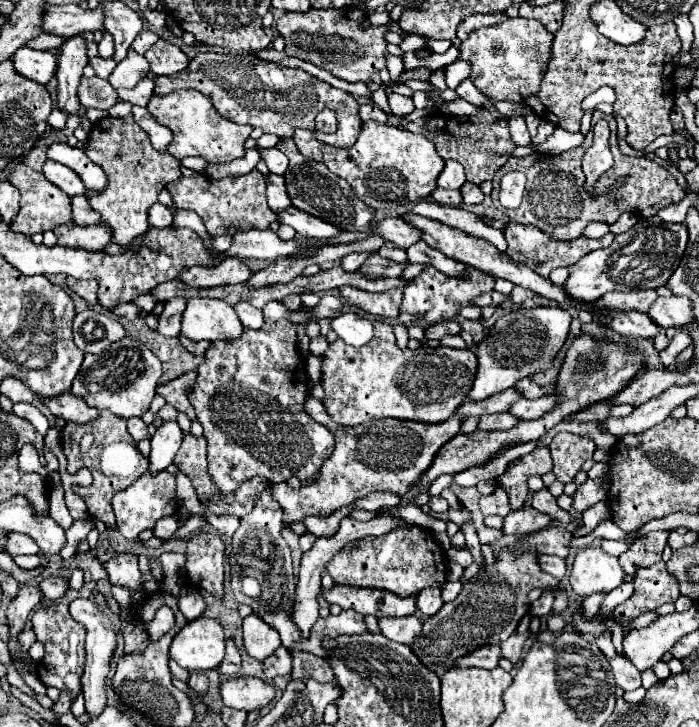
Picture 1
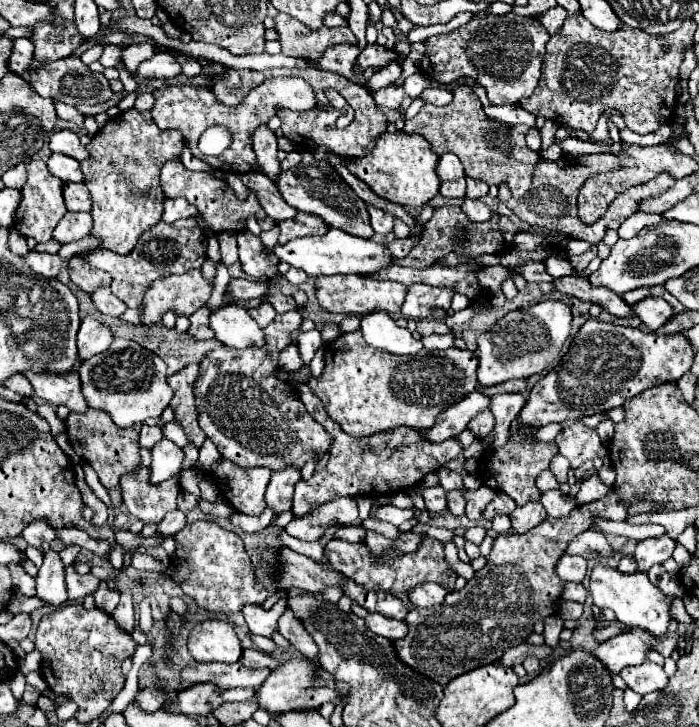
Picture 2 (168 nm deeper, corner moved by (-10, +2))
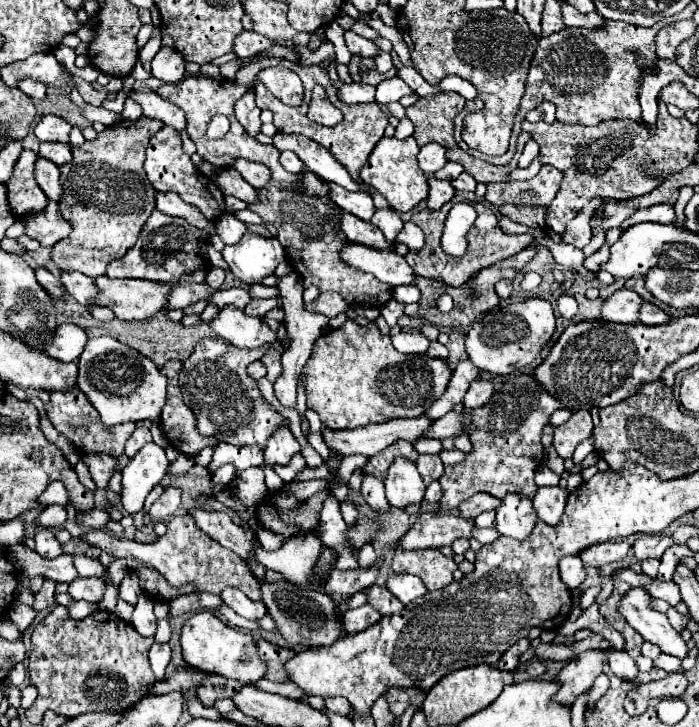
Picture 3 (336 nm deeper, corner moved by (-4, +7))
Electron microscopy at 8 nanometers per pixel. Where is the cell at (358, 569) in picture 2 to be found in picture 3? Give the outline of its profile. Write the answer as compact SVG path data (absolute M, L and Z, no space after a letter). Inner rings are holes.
M396 549L392 561L394 573L410 573L420 577L428 591L444 589L450 585L454 581L456 569L458 565L450 557L444 557L438 549Z

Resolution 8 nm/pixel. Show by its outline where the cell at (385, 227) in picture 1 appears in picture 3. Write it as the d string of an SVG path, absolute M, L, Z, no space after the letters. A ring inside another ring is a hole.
M328 183L328 197L346 213L360 217L362 221L370 221L372 213L376 211L372 197L364 191L348 191L336 183Z

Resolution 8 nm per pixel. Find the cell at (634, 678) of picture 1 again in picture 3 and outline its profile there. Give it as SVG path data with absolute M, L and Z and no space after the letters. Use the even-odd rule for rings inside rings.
M614 649L614 651L608 655L608 663L610 663L612 673L614 673L616 677L624 679L624 681L634 681L636 675L638 675L638 669L636 669L636 665L634 665L634 659L628 657L628 653L624 653L624 651L616 651L616 649Z

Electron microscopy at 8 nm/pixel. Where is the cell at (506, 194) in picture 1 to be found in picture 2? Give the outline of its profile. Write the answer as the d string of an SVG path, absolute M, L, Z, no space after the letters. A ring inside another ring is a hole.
M460 86L454 90L454 102L448 106L434 106L434 104L426 104L412 120L404 122L404 130L406 132L414 132L424 136L436 154L446 154L452 152L456 154L466 170L466 176L482 180L486 184L502 184L506 182L510 186L510 192L514 198L522 198L532 182L532 172L534 172L534 164L540 160L538 152L530 150L524 142L524 136L528 132L526 124L516 124L516 126L508 126L508 134L510 134L510 142L512 142L512 154L504 154L498 148L494 148L494 144L488 140L490 134L494 134L496 130L496 120L488 118L484 114L482 102L478 100L478 96L474 94L474 90L470 86Z

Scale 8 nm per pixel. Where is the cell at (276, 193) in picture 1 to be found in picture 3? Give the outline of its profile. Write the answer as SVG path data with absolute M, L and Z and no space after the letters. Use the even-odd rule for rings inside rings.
M252 87L236 101L234 113L236 113L236 119L242 123L242 127L248 131L248 135L254 137L256 133L260 133L260 125L262 125L260 109L254 103L254 89Z

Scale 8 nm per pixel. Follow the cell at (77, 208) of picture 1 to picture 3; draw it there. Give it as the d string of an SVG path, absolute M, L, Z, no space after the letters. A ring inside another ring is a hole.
M38 155L36 167L34 167L34 177L36 177L36 183L40 185L40 189L44 191L44 195L48 199L54 199L54 201L60 199L60 193L62 193L60 171L50 159L44 159Z

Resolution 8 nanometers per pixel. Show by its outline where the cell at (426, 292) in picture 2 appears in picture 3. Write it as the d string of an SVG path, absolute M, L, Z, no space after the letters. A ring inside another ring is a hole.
M392 299L392 301L388 301L388 303L380 309L380 313L382 313L382 317L386 319L386 323L388 323L390 327L394 327L396 321L398 321L398 317L404 313L404 305Z

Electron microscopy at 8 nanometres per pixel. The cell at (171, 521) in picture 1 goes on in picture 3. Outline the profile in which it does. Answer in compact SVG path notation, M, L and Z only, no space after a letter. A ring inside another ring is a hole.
M168 485L168 487L164 487L164 493L150 507L150 515L154 521L164 521L178 507L180 507L180 489L174 485Z

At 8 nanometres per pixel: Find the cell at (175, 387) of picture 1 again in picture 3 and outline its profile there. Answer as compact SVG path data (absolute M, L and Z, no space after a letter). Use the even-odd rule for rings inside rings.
M166 361L166 365L160 369L160 373L168 377L168 399L160 415L160 429L172 447L176 447L184 455L194 457L204 447L214 445L216 439L210 439L198 433L196 417L192 409L188 409L182 403L182 395L178 389L180 369L182 369L180 361Z

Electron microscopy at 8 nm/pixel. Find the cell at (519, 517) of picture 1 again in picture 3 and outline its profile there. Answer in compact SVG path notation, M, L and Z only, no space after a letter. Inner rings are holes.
M508 493L500 507L496 509L496 529L504 535L504 537L512 537L512 539L526 539L538 517L536 511L532 509L532 501L520 493Z

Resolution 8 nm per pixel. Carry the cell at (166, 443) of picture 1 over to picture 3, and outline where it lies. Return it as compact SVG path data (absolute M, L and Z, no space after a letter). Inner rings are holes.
M156 443L144 445L136 457L122 469L122 493L120 503L126 513L134 515L142 511L146 495L152 491L156 483L166 475L168 459L166 451Z

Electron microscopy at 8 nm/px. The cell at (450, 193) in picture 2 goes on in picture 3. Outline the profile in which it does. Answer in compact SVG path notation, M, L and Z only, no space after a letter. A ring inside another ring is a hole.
M448 161L440 171L436 171L436 173L434 173L434 177L436 177L436 179L452 181L452 179L456 179L462 171L464 171L464 167L462 167L460 163L456 163L456 161Z

